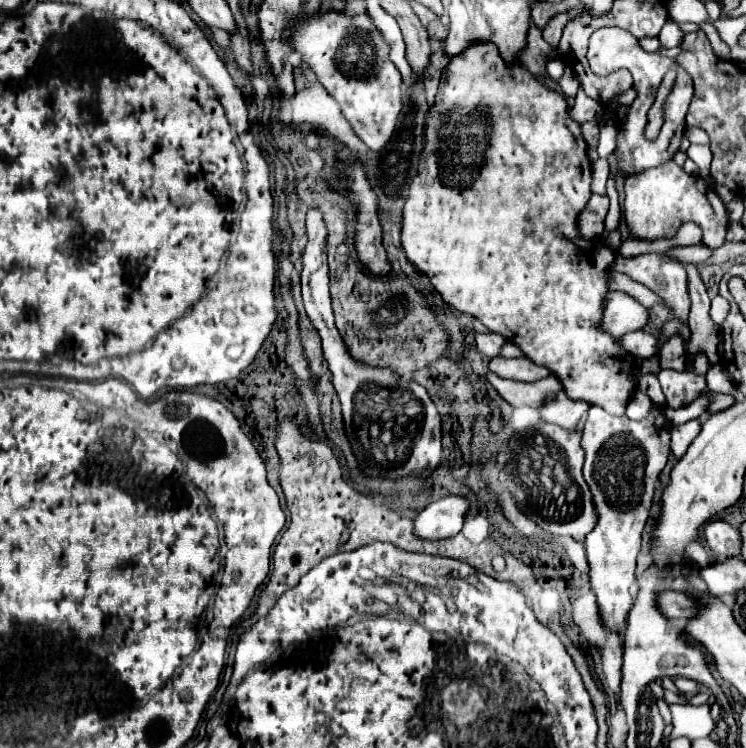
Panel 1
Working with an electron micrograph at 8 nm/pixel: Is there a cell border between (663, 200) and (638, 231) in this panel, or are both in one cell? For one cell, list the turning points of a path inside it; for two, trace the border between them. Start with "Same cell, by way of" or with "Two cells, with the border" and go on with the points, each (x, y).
Same cell, by way of (650, 208)

